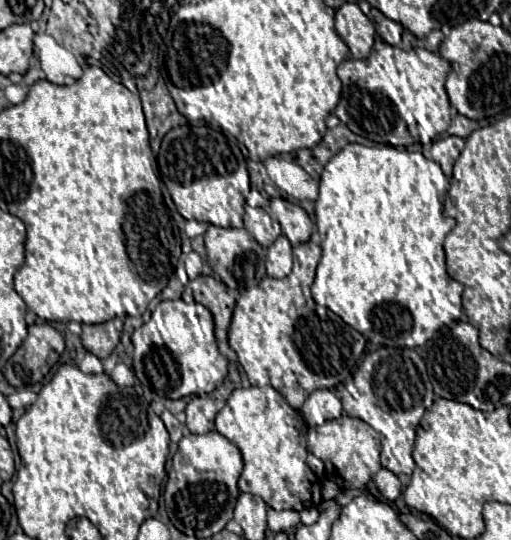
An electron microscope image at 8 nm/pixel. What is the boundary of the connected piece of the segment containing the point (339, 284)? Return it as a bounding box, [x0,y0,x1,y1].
[311,143,463,347]

